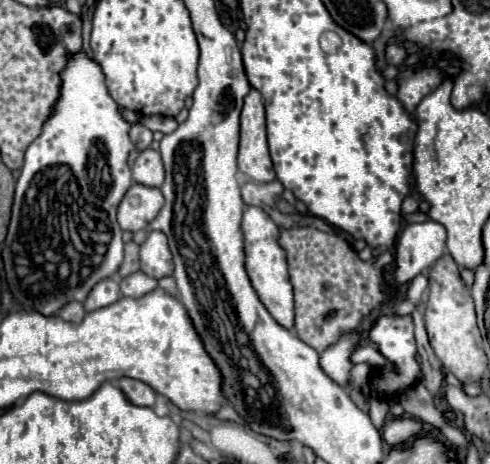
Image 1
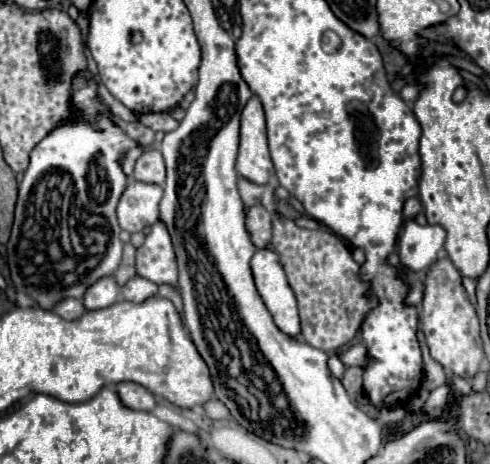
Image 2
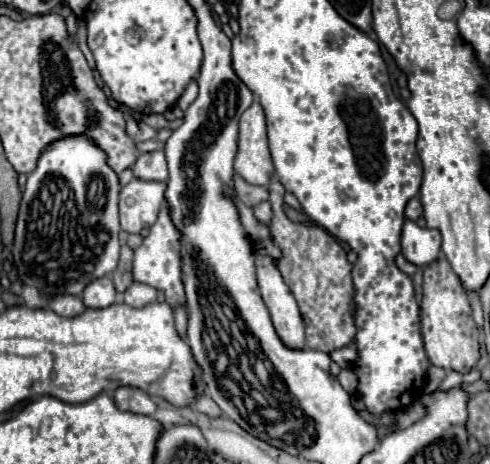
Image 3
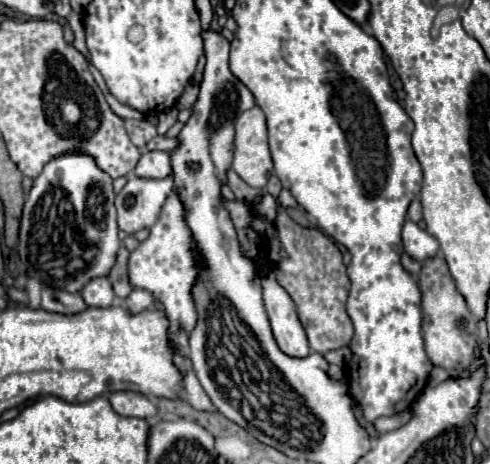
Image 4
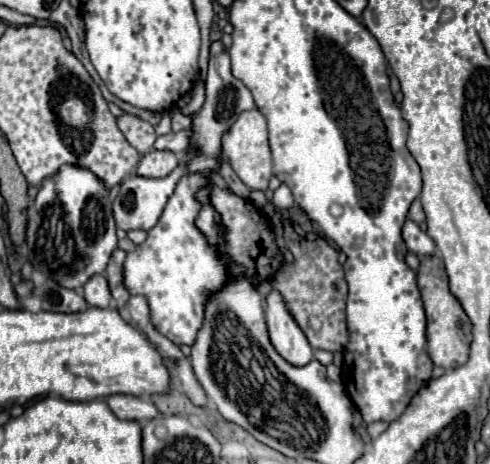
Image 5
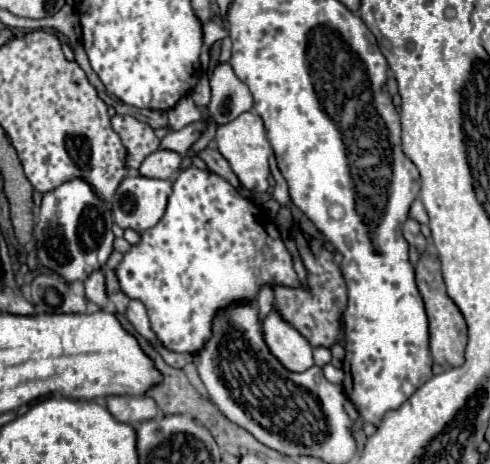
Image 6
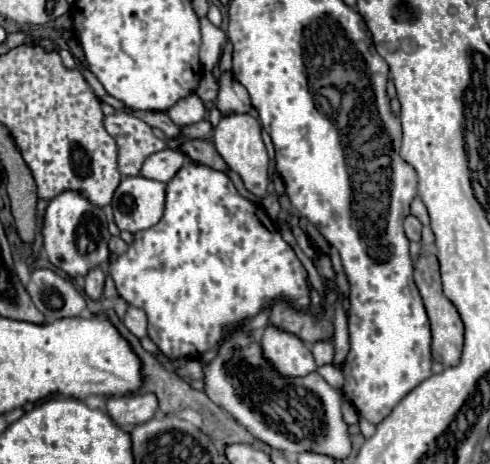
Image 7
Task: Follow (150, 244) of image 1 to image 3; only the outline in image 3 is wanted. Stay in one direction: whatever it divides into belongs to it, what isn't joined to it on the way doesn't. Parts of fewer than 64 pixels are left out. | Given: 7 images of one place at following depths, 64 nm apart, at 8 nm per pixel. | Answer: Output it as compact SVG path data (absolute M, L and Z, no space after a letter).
M168 206L160 210L156 224L150 228L150 234L144 238L142 246L134 250L132 276L140 284L148 284L156 290L162 290L166 302L172 308L178 308L178 306L182 306L184 310L188 308L186 296L184 296L184 282L182 282L182 264L180 264L180 232L176 232L176 226L172 224Z

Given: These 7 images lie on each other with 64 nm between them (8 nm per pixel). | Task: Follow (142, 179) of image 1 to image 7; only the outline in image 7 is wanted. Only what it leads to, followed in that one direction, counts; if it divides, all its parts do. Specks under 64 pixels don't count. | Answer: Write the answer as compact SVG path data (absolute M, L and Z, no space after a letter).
M164 148L164 150L160 150L160 152L146 158L140 174L144 178L150 178L150 180L168 182L182 168L184 160L186 160L186 156L180 150Z

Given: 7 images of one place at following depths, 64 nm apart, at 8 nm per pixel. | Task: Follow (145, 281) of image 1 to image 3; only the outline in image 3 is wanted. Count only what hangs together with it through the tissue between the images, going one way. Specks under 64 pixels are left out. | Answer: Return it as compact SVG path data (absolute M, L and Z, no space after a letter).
M134 282L126 292L124 292L124 302L132 308L142 308L146 304L152 304L156 302L158 298L158 292L146 284L138 284Z

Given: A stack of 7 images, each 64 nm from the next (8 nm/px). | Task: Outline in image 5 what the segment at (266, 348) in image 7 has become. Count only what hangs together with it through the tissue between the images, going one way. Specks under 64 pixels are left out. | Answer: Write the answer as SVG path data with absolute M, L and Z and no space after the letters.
M274 290L266 298L266 326L272 346L292 366L304 366L312 360L312 348L288 312L282 296Z

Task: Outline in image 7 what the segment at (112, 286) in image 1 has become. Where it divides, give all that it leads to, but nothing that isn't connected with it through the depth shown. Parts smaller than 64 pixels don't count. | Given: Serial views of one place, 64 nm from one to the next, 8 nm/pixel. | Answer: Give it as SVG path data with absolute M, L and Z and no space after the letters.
M92 268L92 270L86 274L84 290L86 290L86 294L88 294L92 300L100 300L100 298L102 298L104 278L106 278L106 276L104 276L102 268Z

